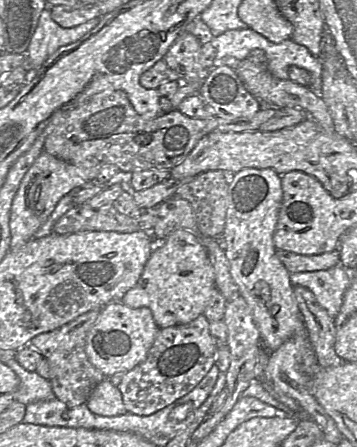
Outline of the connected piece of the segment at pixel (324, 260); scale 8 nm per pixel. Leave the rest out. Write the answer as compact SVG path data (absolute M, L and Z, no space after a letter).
M339 248L321 255L301 255L284 250L277 250L276 254L291 274L329 270L340 265Z

